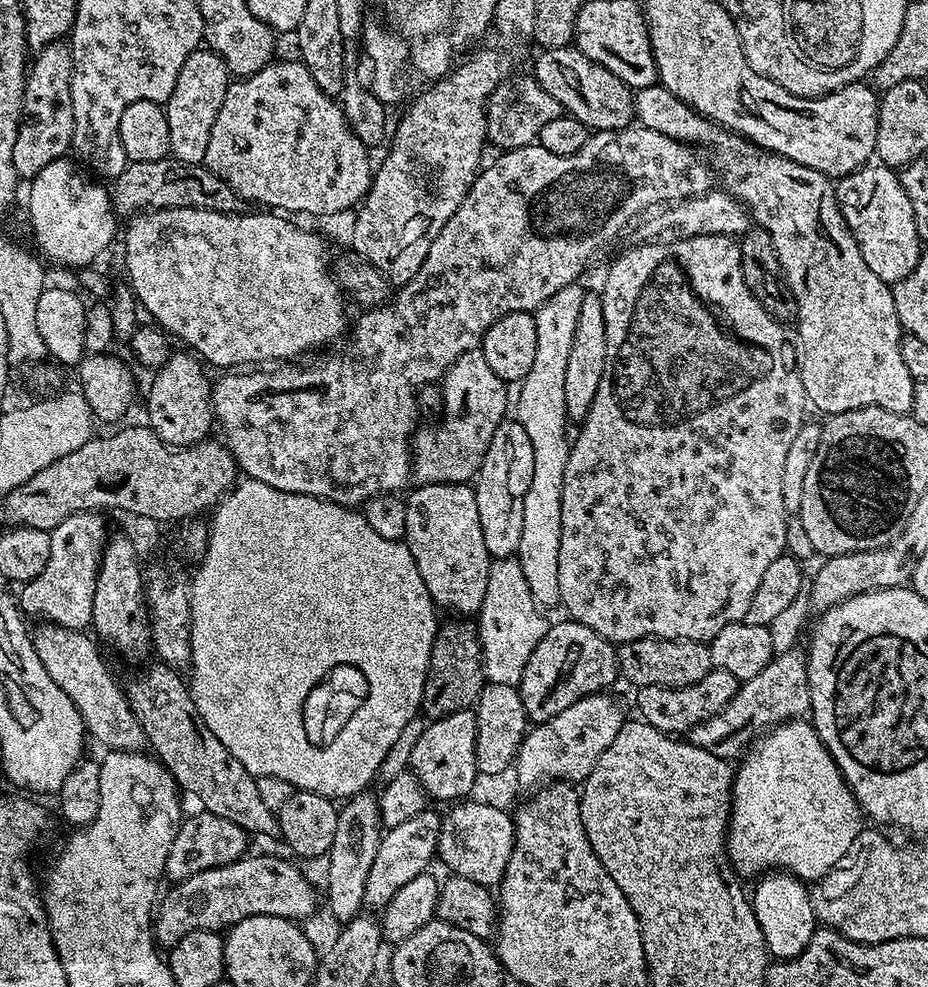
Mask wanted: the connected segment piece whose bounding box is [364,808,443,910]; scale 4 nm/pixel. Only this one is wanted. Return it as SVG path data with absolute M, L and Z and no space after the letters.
M425 808L414 818L400 823L394 828L389 828L380 837L378 846L378 858L374 858L374 866L370 866L370 878L366 878L365 905L372 910L383 910L398 894L398 889L406 886L410 878L418 878L425 875L427 866L437 855L436 847L443 824L440 814L436 814L431 808Z

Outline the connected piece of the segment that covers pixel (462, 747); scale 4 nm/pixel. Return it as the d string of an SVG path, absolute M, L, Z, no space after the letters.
M463 708L446 718L425 723L418 742L414 742L408 759L410 771L422 782L425 793L436 800L459 801L478 779L475 760L475 744L478 726L472 708Z

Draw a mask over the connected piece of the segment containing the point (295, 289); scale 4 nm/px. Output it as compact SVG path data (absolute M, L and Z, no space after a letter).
M158 208L155 210L144 210L139 214L133 215L131 219L127 221L128 229L123 229L122 240L124 236L124 264L128 267L128 277L126 277L127 283L131 285L131 290L133 295L136 297L139 307L145 312L148 311L150 315L153 316L155 323L159 325L161 329L169 337L181 340L181 345L187 346L201 361L213 364L214 367L220 368L219 370L236 370L241 366L260 366L263 360L272 360L268 362L292 362L297 358L303 357L305 354L311 353L313 350L323 349L325 346L331 345L333 342L339 341L341 339L342 333L345 331L344 328L344 300L346 301L345 293L342 291L339 284L336 283L336 277L333 276L330 267L330 255L328 256L328 248L324 245L324 240L320 236L315 236L312 232L307 232L304 228L299 228L296 224L291 224L289 217L284 214L277 214L272 210L254 210L258 212L247 212L247 210L241 212L211 212L206 208Z

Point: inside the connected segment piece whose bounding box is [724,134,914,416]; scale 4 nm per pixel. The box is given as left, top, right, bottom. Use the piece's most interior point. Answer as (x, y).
(849, 356)

